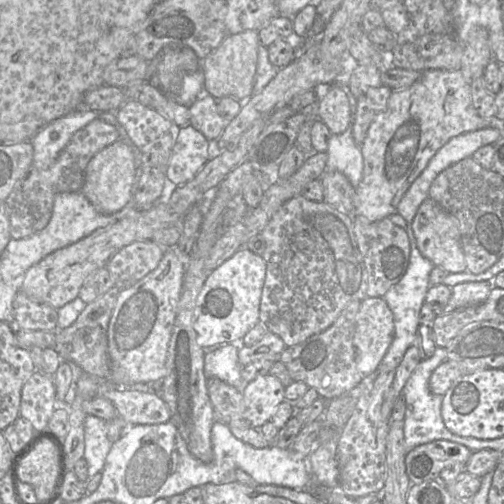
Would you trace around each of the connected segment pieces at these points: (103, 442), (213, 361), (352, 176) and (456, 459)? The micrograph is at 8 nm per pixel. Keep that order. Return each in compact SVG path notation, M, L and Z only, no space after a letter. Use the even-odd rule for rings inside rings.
M87 415L84 437L84 458L88 461L88 479L98 472L102 472L106 457L113 443L107 436L107 421Z
M240 342L219 343L203 348L204 374L207 379L218 378L221 381L237 387L243 387L241 372L243 366L238 360L238 345Z
M348 84L336 85L339 85L348 97L351 121L343 133L332 134L326 151L328 156L326 171L337 171L344 174L356 188L362 180L364 169L361 146L353 138L357 98L354 97Z
M436 440L419 445L406 453L405 468L410 484L437 480L440 472L456 463L466 464L472 451L448 440Z

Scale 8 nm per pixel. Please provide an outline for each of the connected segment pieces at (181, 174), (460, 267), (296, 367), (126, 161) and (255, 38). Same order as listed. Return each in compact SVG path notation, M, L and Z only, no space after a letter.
M191 125L176 128L175 143L165 175L180 186L192 180L210 159L213 143Z
M431 197L424 200L419 207L412 223L412 229L419 251L435 266L442 267L449 273L462 273L467 270L460 242L459 221Z
M354 300L349 303L338 319L323 332L284 349L279 360L285 364L293 382L304 382L309 388L314 388L320 397L332 400L349 392L362 381L363 376L356 367L354 348L356 316L361 302Z
M116 140L95 154L87 164L81 192L102 214L112 214L123 209L134 199L135 164L131 148L122 140Z
M243 30L229 34L205 58L205 86L215 99L232 97L245 102L253 95L260 43L258 30Z

